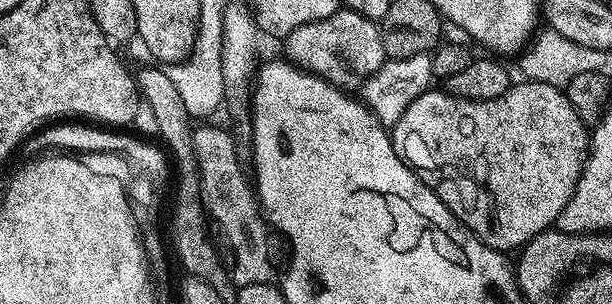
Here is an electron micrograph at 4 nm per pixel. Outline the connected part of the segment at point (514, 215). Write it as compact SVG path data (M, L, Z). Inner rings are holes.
M529 81L515 82L500 97L492 97L488 101L472 101L471 99L458 99L454 95L447 95L445 90L431 89L426 91L408 109L404 109L404 117L396 121L392 128L392 142L395 151L417 171L421 179L435 191L444 201L444 205L454 216L460 220L481 243L487 243L490 247L503 253L510 253L510 250L521 249L531 239L540 234L541 231L553 228L557 224L562 210L568 205L572 193L578 184L584 168L588 163L588 152L590 150L591 136L588 134L587 124L583 123L581 117L572 109L565 90L561 87L544 85L543 83L532 83Z

